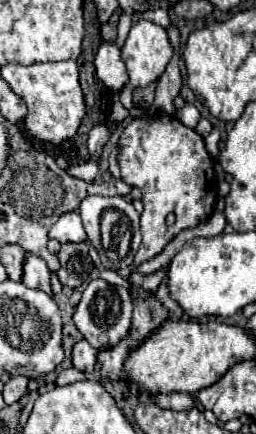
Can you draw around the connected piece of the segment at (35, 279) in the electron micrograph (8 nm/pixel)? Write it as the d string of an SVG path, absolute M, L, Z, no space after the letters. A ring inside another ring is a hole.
M27 254L25 266L23 266L23 284L29 288L35 288L35 290L43 290L49 296L53 296L49 276L51 276L51 272L49 272L47 264L43 264L43 260L39 260L39 256Z

